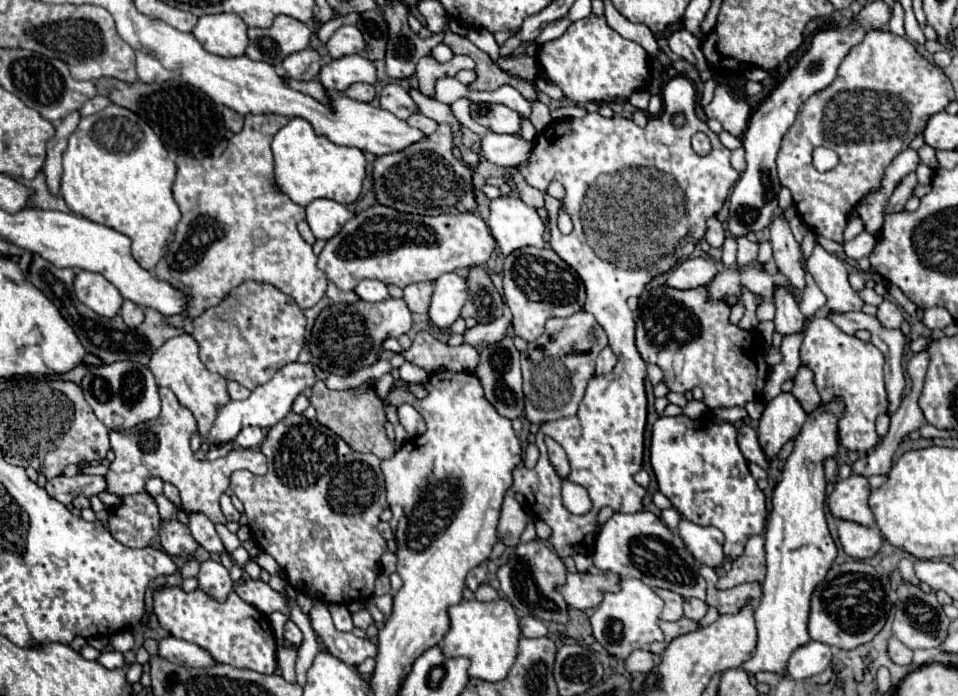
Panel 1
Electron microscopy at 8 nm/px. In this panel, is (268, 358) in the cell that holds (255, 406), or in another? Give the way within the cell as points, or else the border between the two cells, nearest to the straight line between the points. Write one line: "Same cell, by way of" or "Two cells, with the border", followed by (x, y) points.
Two cells, with the border (251, 391), (257, 388), (257, 386), (269, 382), (283, 366), (297, 361)

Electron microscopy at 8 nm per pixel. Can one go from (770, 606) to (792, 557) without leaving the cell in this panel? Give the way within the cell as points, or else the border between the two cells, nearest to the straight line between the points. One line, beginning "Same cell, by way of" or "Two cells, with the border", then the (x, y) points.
Same cell, by way of (773, 608), (797, 567)

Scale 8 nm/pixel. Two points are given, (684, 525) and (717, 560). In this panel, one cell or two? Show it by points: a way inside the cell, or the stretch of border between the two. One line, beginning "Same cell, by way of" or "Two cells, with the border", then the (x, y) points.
Same cell, by way of (713, 548)

